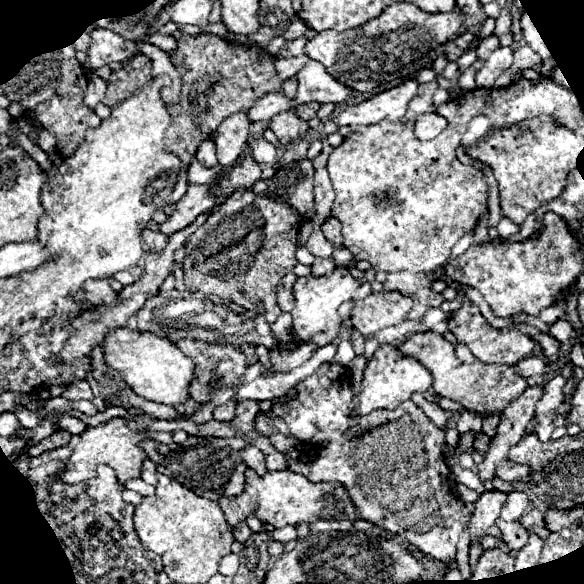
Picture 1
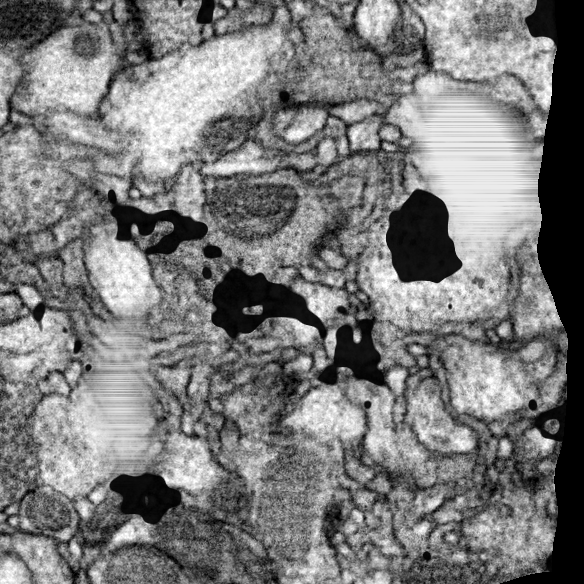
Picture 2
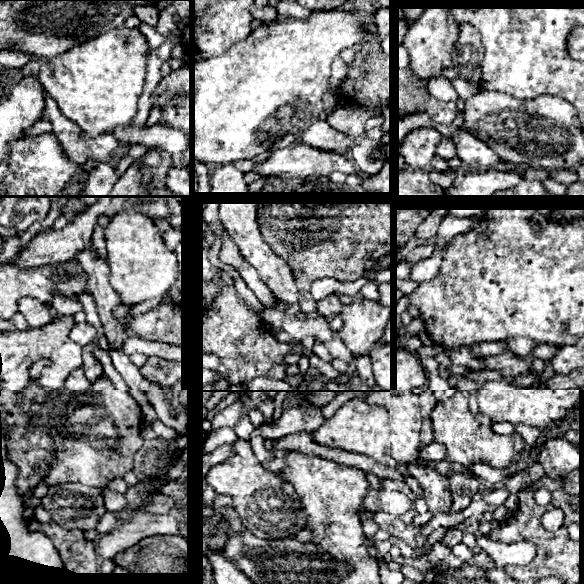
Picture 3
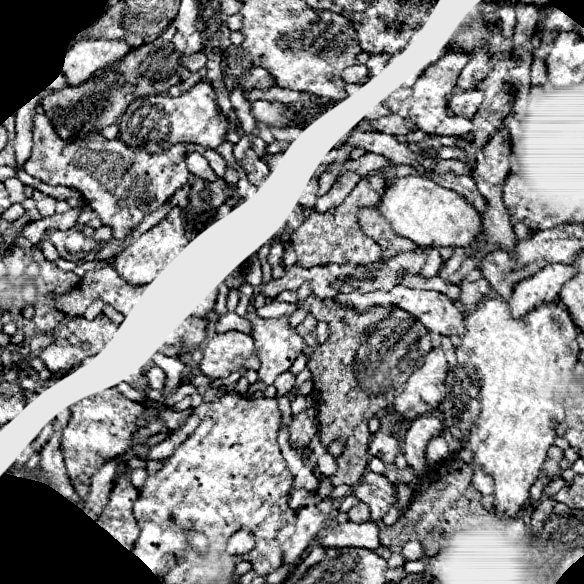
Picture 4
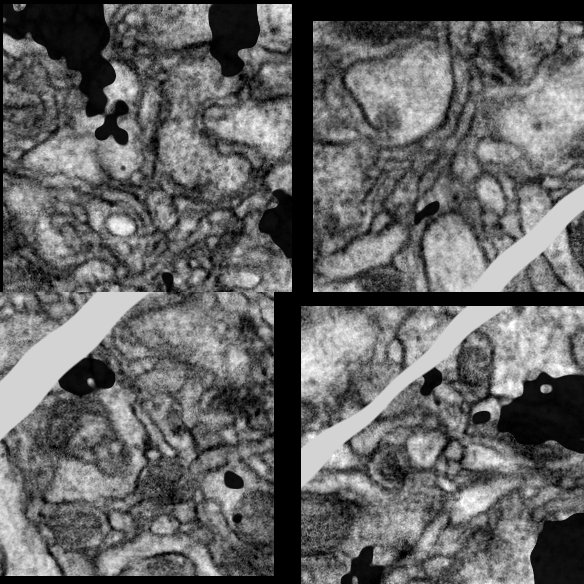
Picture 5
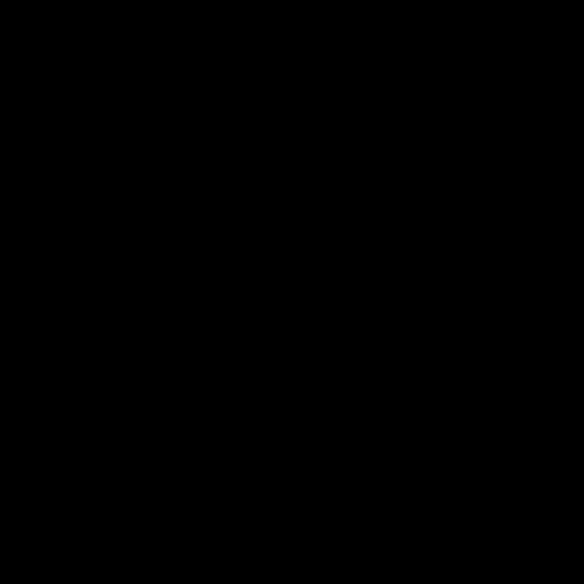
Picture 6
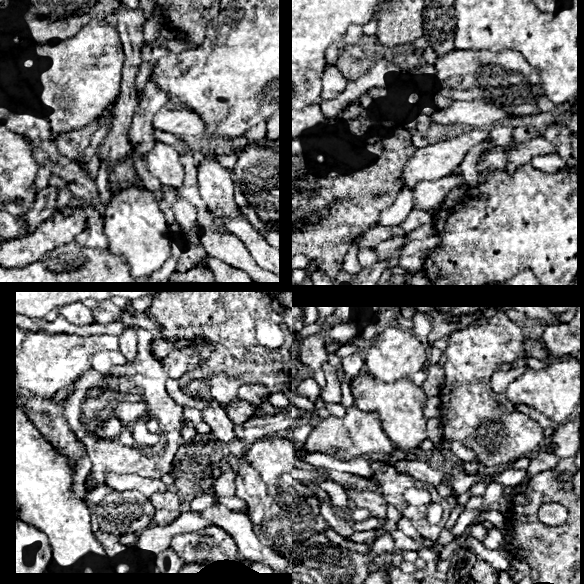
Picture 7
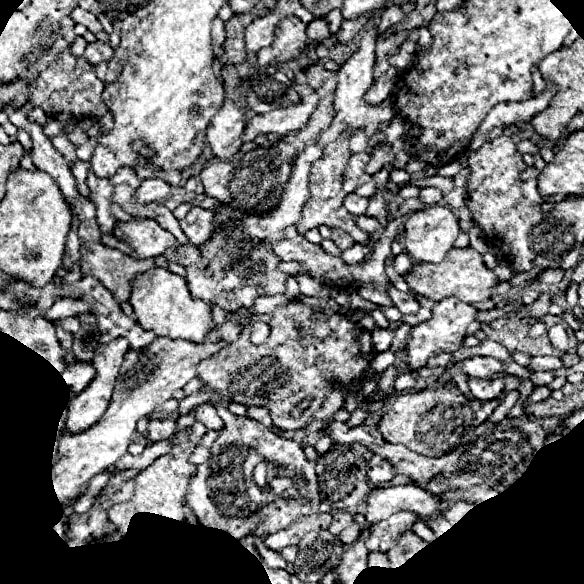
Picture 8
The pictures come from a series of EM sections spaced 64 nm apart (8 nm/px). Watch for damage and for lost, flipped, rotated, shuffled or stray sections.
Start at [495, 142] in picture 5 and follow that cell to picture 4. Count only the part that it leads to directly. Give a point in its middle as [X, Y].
[544, 287]

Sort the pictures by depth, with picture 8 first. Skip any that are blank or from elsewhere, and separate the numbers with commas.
8, 7, 5, 3, 4, 2, 1

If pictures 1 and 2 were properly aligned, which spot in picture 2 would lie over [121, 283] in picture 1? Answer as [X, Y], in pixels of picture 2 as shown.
[140, 194]

